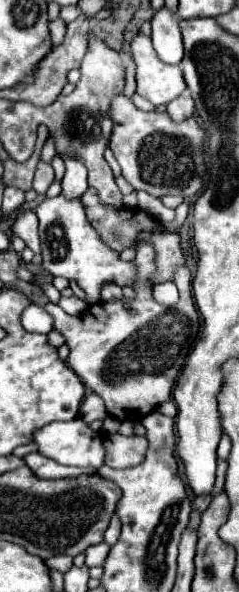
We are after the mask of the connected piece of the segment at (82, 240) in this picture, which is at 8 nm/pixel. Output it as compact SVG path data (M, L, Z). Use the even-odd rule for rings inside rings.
M63 195L55 199L45 199L37 209L39 235L41 235L41 255L43 269L53 277L65 277L77 281L77 285L87 293L89 303L97 303L103 283L115 283L119 287L133 285L137 279L137 267L133 261L123 261L117 251L107 247L99 233L91 227L85 217L85 209L79 199L65 199Z

